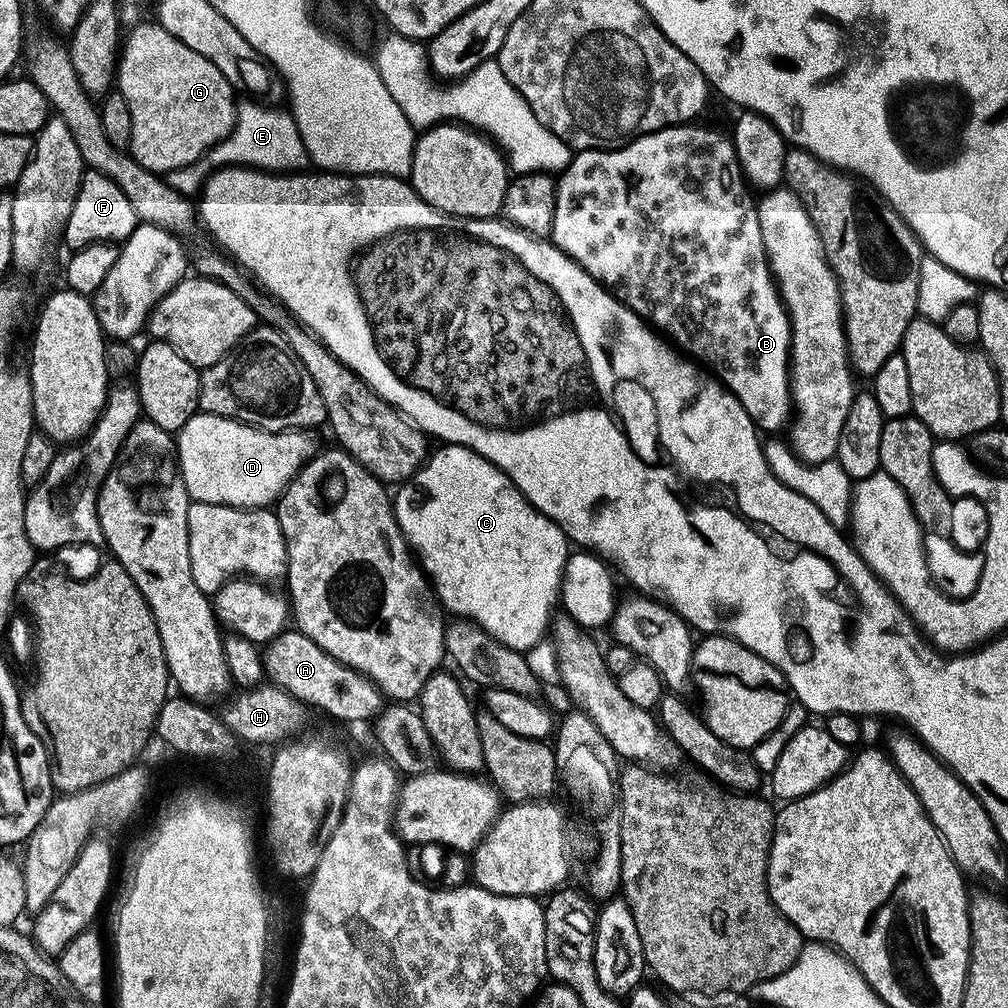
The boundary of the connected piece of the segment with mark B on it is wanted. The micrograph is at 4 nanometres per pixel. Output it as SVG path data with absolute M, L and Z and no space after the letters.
M700 126L664 128L660 132L651 133L641 140L633 140L631 144L618 148L580 152L559 177L556 185L556 213L550 240L578 266L582 266L586 274L590 274L598 283L603 284L620 303L626 305L631 312L637 312L653 329L663 333L681 353L687 354L693 361L703 365L715 379L738 398L738 402L742 402L742 406L748 411L761 433L780 434L783 428L785 431L789 427L794 416L791 370L792 317L784 307L784 298L780 295L772 267L768 265L768 251L762 236L758 200L757 197L752 197L753 189L744 179L744 171L735 144L727 135L723 136L712 128L696 127Z

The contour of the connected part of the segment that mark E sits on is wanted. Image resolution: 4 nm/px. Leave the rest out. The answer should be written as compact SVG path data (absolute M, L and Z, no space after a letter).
M264 102L244 103L239 105L233 132L211 150L210 159L216 166L247 166L273 174L303 173L310 161L306 142L302 142L302 134L291 111L279 112L276 109L279 107L269 106Z

